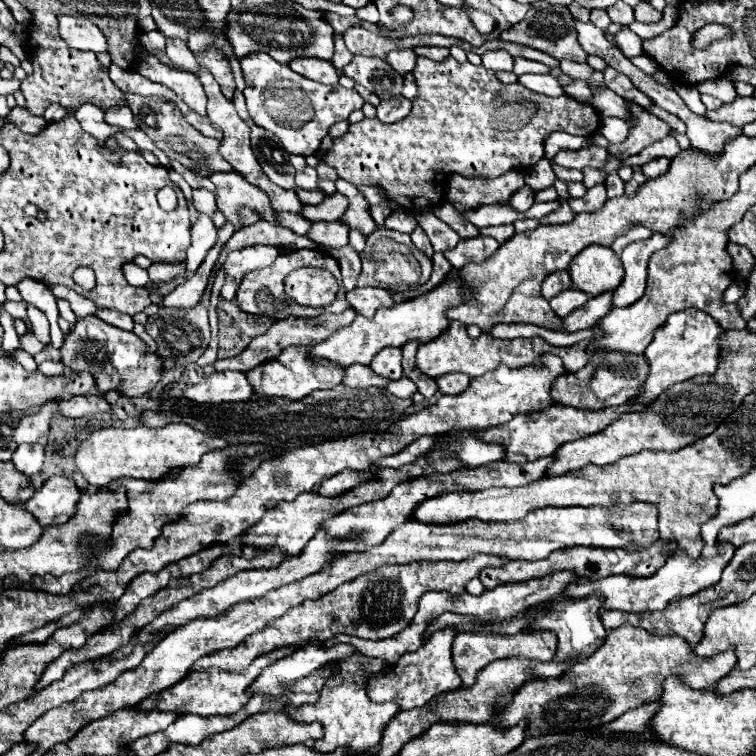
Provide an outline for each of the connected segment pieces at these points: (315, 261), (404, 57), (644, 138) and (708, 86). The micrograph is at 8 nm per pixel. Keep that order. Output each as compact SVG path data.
M300 249L300 251L282 251L276 261L270 265L270 267L264 267L264 269L254 269L254 271L248 271L238 287L238 293L236 293L236 303L242 311L246 313L252 313L252 315L266 315L266 317L272 317L272 319L286 319L290 315L296 315L294 307L296 303L292 299L288 299L288 295L284 293L284 287L282 287L282 281L284 277L298 269L298 267L322 267L322 269L328 269L336 281L340 283L340 297L346 293L344 285L342 285L342 277L340 277L340 265L334 257L326 255L326 253L320 253L320 251L314 251L314 249Z
M400 49L400 51L390 51L386 57L390 69L394 69L400 75L406 75L414 69L416 63L416 53L412 49Z
M638 105L632 107L632 113L636 117L636 127L630 129L630 135L622 145L610 147L610 153L620 159L628 159L630 155L640 153L644 147L660 141L664 135L668 135L672 131L666 123L662 123L658 117L646 113Z
M720 77L716 81L704 81L700 85L696 85L696 87L700 89L700 93L718 97L718 99L722 99L723 103L731 103L737 96L734 82L726 77Z

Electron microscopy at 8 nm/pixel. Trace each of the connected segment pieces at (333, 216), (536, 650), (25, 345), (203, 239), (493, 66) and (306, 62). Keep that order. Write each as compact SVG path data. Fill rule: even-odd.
M336 195L330 199L324 199L317 206L306 205L299 213L312 221L335 221L344 215L344 209L348 207L348 201L344 201L344 195Z
M520 631L518 635L500 633L459 633L452 645L453 663L462 677L462 685L470 687L476 683L476 673L484 669L494 659L504 659L510 655L526 655L538 661L552 661L556 655L556 633L552 631Z
M34 333L22 335L22 337L20 337L20 343L22 343L22 349L28 351L30 355L36 355L36 353L40 353L40 351L44 349L44 345L34 337Z
M200 215L198 221L192 225L192 245L186 253L188 275L192 275L200 267L200 263L204 261L206 253L212 249L214 243L216 243L216 227L208 215Z
M488 51L482 57L482 65L490 71L512 71L514 67L514 57L508 51Z
M302 57L302 59L294 59L290 61L290 67L304 75L304 77L310 77L318 83L328 83L328 85L334 85L338 83L338 73L336 69L332 67L330 61L322 61L322 59L308 59L308 57Z

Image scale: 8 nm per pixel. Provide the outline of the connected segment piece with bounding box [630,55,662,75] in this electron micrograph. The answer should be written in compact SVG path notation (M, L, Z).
M646 55L633 57L630 60L648 75L653 75L656 71L662 69L652 58Z

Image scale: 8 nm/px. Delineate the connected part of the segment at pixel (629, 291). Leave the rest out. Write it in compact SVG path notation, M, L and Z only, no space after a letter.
M650 239L636 241L622 251L622 263L624 263L626 275L620 289L612 293L612 309L628 307L644 295L648 259L650 259Z

